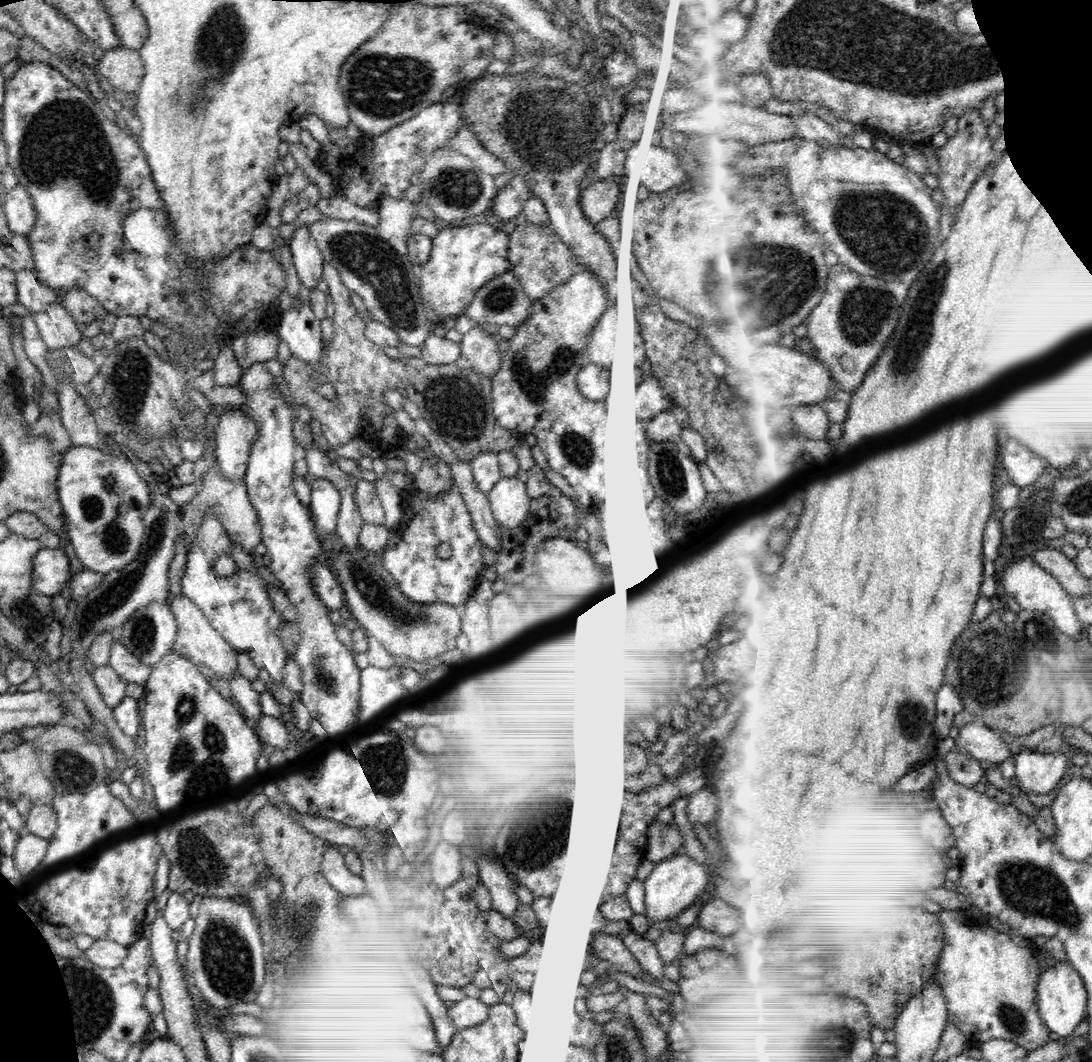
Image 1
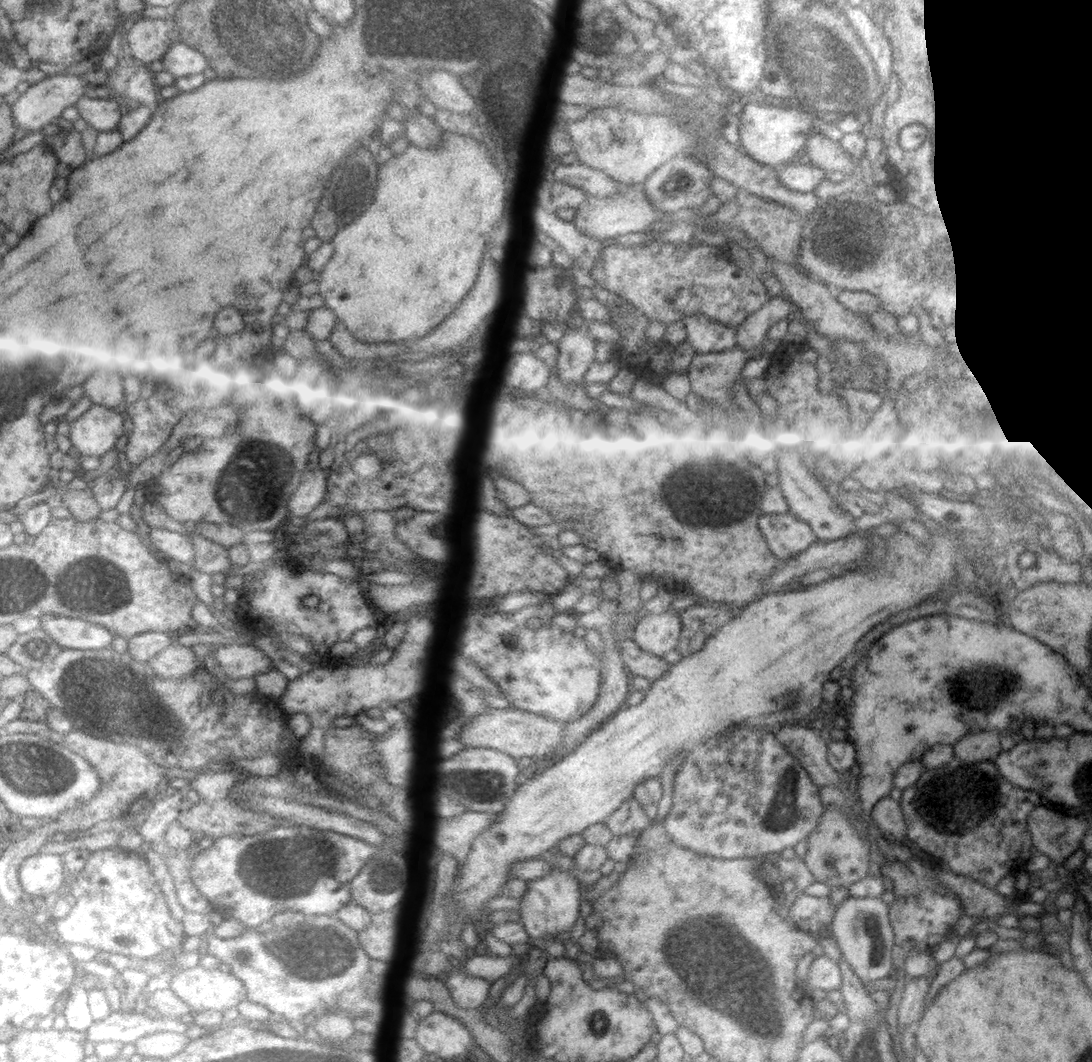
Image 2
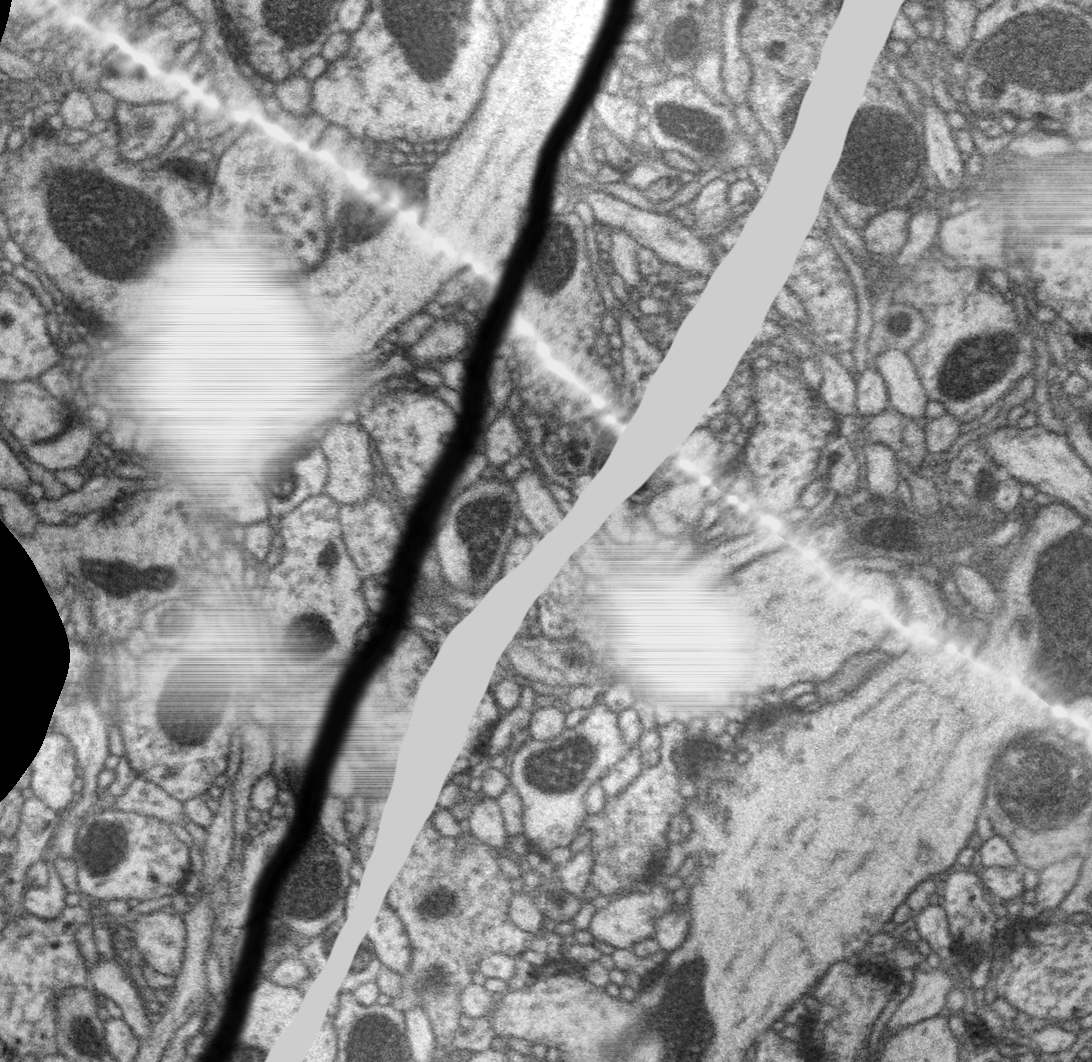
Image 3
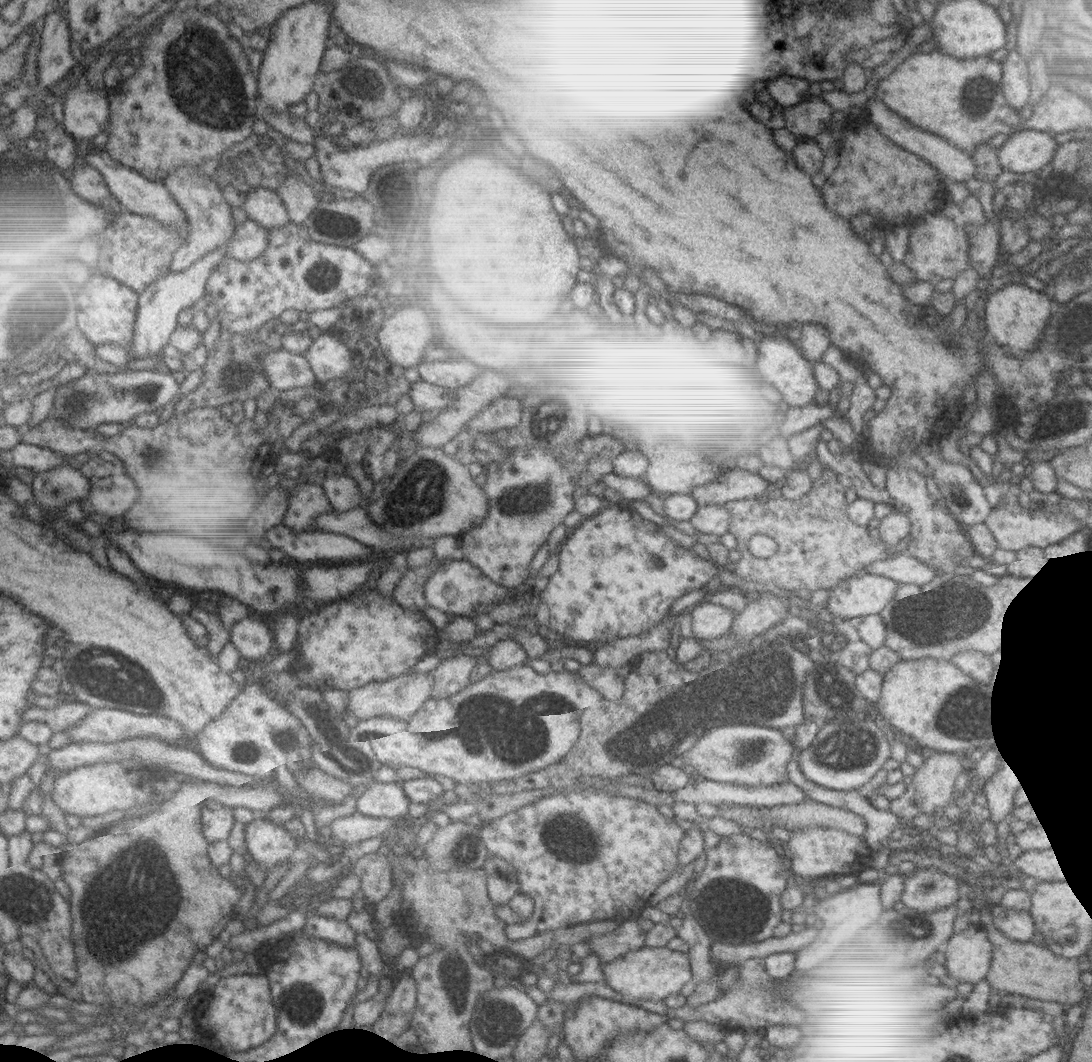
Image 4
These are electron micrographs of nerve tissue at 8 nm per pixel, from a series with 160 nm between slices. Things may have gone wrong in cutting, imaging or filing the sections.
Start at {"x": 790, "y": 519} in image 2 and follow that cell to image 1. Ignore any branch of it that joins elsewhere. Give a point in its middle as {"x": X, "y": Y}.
{"x": 300, "y": 330}

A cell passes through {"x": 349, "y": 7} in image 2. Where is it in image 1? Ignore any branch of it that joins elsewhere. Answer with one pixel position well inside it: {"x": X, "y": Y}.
{"x": 1031, "y": 587}

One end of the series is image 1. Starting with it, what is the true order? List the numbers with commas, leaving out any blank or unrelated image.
1, 4, 3, 2

